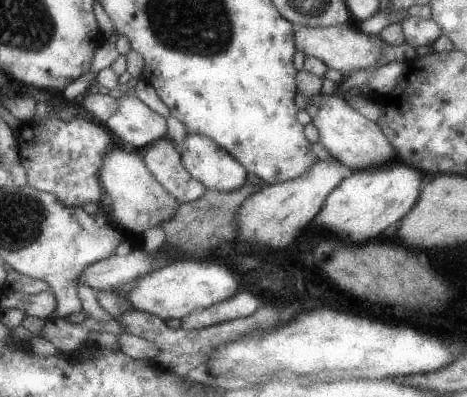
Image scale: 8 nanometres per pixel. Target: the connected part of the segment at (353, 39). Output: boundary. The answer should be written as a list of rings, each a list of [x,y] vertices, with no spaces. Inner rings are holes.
[[[349,24],[331,26],[298,26],[293,28],[293,46],[303,56],[320,60],[328,69],[338,70],[344,77],[379,62],[381,42],[378,35],[366,35],[350,28]]]

